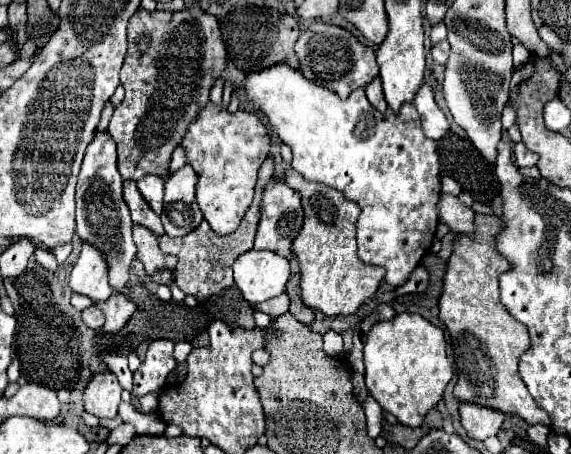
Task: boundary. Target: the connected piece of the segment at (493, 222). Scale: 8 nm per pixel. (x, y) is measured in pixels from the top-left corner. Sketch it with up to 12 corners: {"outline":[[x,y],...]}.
{"outline":[[501,219],[455,241],[439,319],[459,401],[547,425],[517,371],[523,323],[499,301]]}

